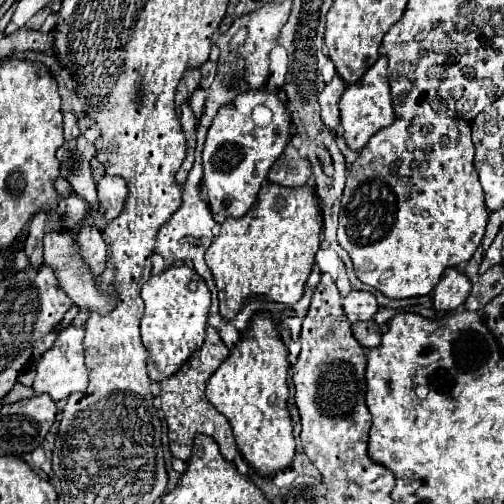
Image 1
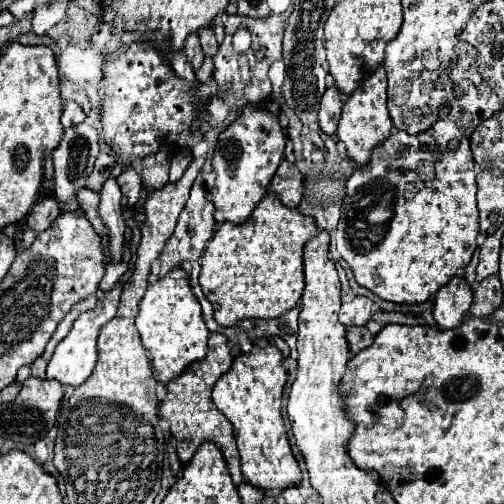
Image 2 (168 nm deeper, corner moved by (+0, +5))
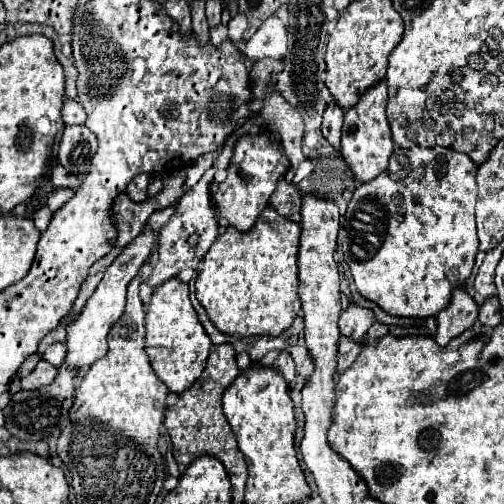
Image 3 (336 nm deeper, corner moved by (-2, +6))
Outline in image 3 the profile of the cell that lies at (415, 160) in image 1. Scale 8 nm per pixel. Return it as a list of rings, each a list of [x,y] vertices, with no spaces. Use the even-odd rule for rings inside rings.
[[[418,146],[416,150],[396,150],[390,158],[388,168],[376,176],[372,182],[368,184],[360,184],[354,190],[354,196],[348,204],[346,210],[346,220],[344,226],[340,228],[338,234],[338,246],[344,254],[344,260],[350,266],[356,290],[366,298],[372,300],[374,304],[378,304],[386,314],[390,316],[400,316],[400,318],[428,318],[428,316],[436,316],[440,310],[444,310],[450,304],[450,296],[452,290],[456,286],[462,286],[466,282],[466,278],[472,272],[474,266],[474,258],[478,253],[478,236],[476,228],[475,208],[477,204],[477,175],[476,166],[470,162],[470,158],[466,158],[466,154],[460,152],[446,152],[442,154],[442,150],[434,150],[430,146]]]

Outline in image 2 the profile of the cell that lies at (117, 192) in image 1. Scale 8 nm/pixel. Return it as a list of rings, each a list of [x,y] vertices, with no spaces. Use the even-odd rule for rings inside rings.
[[[128,167],[128,169],[124,169],[124,171],[118,175],[116,181],[118,181],[120,189],[122,189],[122,195],[126,197],[128,209],[132,209],[132,207],[136,205],[136,201],[138,201],[140,191],[142,191],[142,179],[140,179],[140,175],[138,175],[132,167]]]

